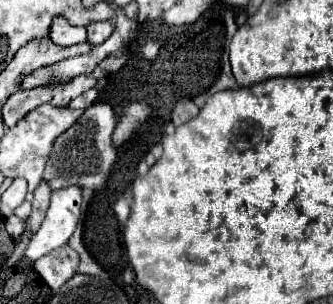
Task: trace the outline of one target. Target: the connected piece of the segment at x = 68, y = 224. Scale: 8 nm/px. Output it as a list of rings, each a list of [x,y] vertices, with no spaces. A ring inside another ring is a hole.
[[[79,185],[53,191],[47,215],[27,247],[25,255],[29,261],[37,261],[47,253],[69,243],[69,237],[73,235],[73,229],[77,227],[79,221],[81,199],[83,187]]]

